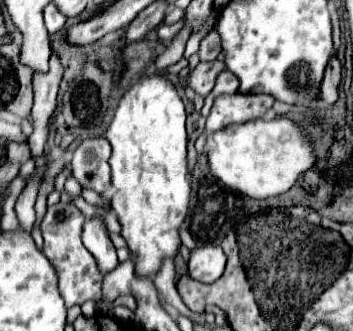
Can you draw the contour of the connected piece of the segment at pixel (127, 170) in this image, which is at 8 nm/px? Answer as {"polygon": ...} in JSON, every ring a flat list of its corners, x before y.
{"polygon":[[139,74,137,82,123,94,113,120,107,130,107,140,113,148,111,164,111,186,113,198,111,208,117,212,123,238,127,240,131,252,135,254,137,274,153,276,165,256,175,258,179,252,179,226,189,210,191,180,187,176,187,130,185,130,185,106,175,90,175,86,163,74]]}

